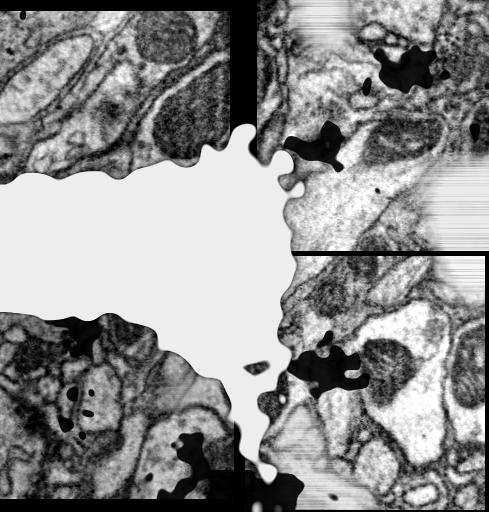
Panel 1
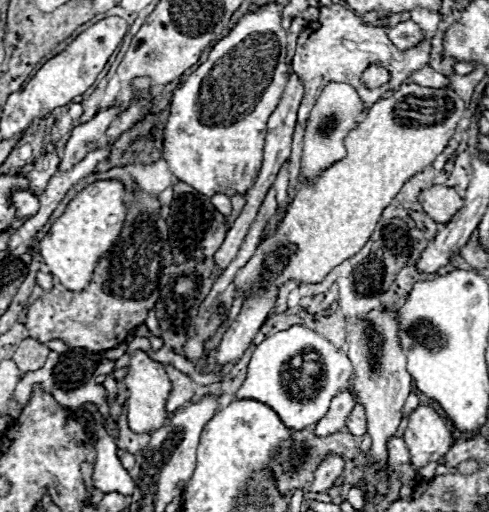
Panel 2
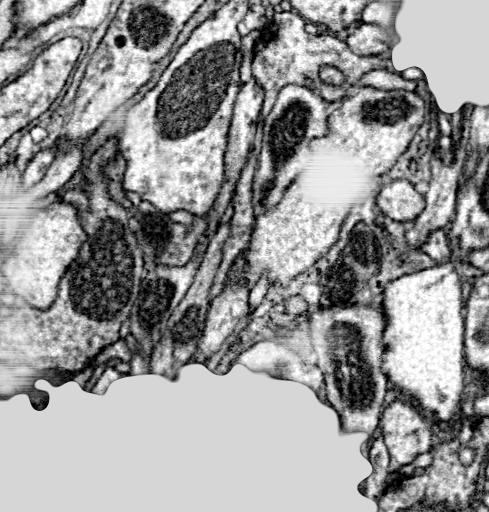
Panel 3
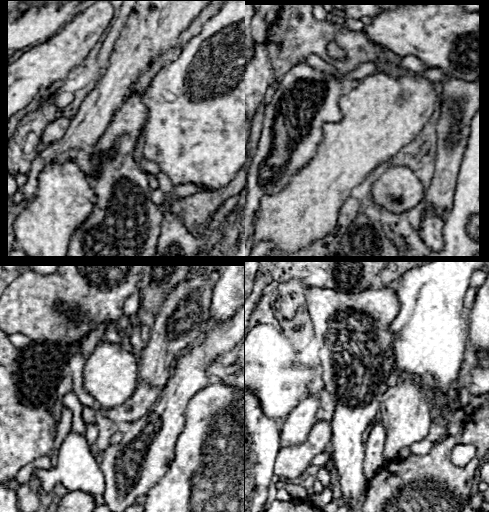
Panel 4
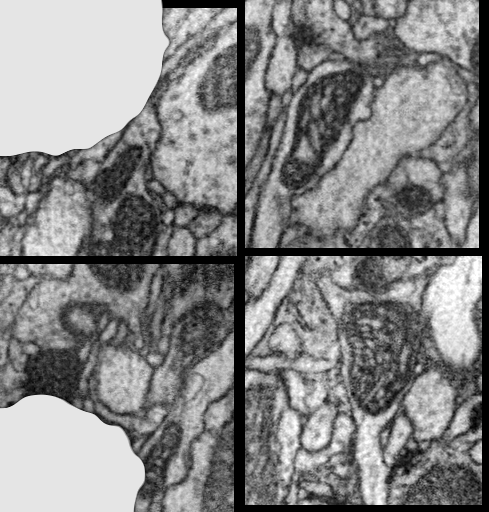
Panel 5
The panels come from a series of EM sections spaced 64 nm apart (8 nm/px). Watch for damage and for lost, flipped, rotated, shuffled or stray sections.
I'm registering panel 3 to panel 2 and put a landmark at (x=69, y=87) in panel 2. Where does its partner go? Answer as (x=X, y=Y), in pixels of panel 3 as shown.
(x=26, y=111)

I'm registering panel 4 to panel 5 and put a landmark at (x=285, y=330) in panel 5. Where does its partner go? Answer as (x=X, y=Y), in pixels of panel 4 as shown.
(x=265, y=330)

